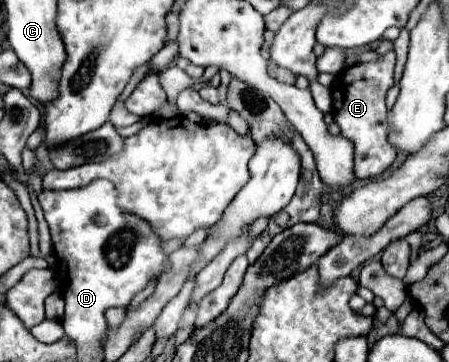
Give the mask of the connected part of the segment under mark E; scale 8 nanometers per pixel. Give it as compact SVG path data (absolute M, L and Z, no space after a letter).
M395 52L379 56L373 62L357 64L341 70L331 84L333 94L333 116L341 128L341 134L355 144L355 176L359 180L369 180L381 176L395 160L395 148L387 142L387 108L385 94L393 86Z

